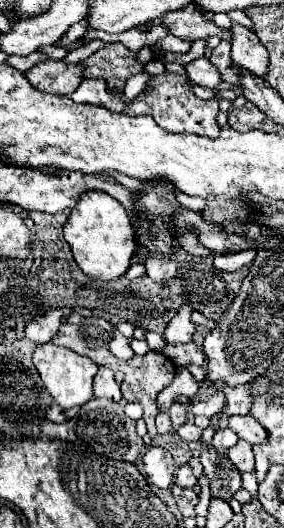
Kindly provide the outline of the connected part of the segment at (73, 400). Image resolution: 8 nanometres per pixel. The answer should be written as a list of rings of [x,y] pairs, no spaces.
[[[48,342],[48,344],[36,346],[34,366],[40,372],[40,378],[46,386],[46,390],[52,394],[52,398],[56,400],[56,404],[62,410],[82,406],[82,404],[92,400],[92,378],[98,372],[98,366],[88,356],[80,356],[74,350],[68,350],[68,348],[62,348],[62,346]]]

